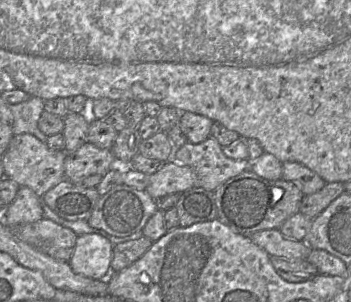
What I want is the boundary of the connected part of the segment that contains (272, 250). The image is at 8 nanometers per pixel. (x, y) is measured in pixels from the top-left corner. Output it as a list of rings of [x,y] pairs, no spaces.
[[[279,229],[261,230],[252,234],[250,238],[270,256],[306,260],[311,251],[305,241],[287,238]]]

